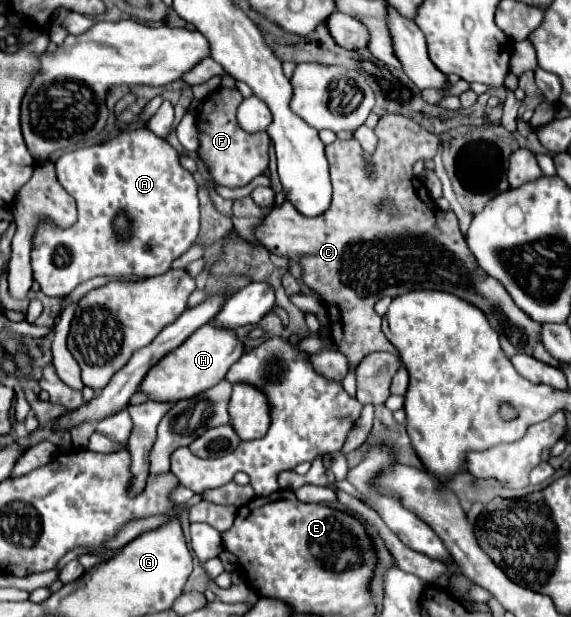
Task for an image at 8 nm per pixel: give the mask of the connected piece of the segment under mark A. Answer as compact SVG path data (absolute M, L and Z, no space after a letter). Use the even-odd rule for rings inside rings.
M133 129L133 131L121 131L117 137L101 143L101 145L93 145L93 147L83 147L83 149L77 149L77 151L71 151L71 153L65 153L63 157L59 157L55 161L55 167L57 167L57 177L59 177L59 183L65 187L65 191L77 201L77 213L79 213L79 221L69 227L69 229L57 229L53 225L41 225L37 229L37 235L35 235L35 241L33 241L33 251L31 251L31 265L33 265L33 277L37 279L37 283L41 285L41 291L45 295L51 295L51 297L63 297L63 295L69 295L79 283L83 281L89 281L93 277L99 277L99 275L105 275L105 277L129 277L129 275L135 275L135 277L153 277L153 275L163 275L171 269L171 263L183 255L197 239L199 235L199 199L197 199L197 181L193 179L193 175L181 167L179 163L179 153L161 137L157 137L155 133L151 133L149 129ZM119 211L125 211L129 213L129 217L133 219L133 235L131 239L127 241L115 241L115 233L113 233L113 217L115 213Z

